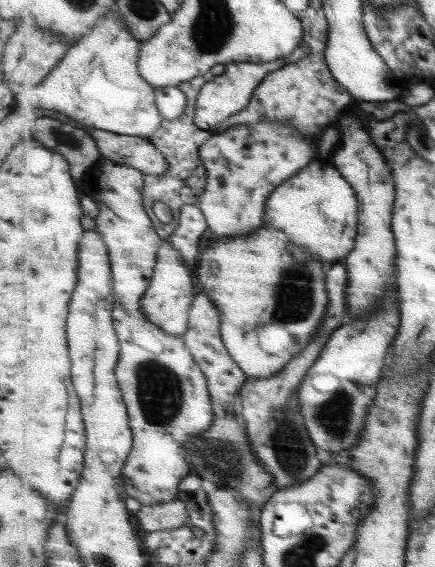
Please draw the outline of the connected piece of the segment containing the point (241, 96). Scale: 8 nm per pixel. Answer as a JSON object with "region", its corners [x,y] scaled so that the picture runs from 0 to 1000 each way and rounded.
{"region":[[[671,93],[662,102],[630,108],[630,111],[538,111],[520,115],[517,129],[492,138],[474,138],[467,143],[462,164],[453,175],[451,187],[451,222],[474,229],[506,224],[506,219],[531,210],[536,203],[559,198],[586,173],[589,160],[598,150],[625,129],[637,129],[641,123],[690,111],[708,102],[710,93]]]}

